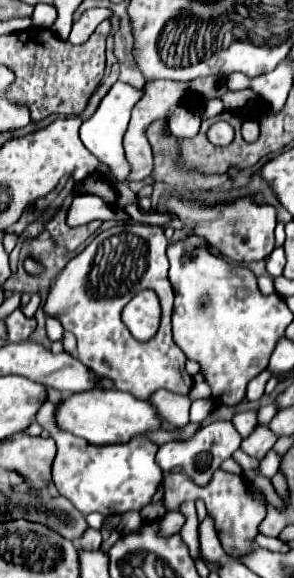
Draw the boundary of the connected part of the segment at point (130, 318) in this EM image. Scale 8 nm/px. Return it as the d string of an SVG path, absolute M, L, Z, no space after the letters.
M150 291L138 293L138 297L134 297L126 305L122 313L122 321L134 337L138 337L140 341L148 341L158 331L160 325L158 297Z

